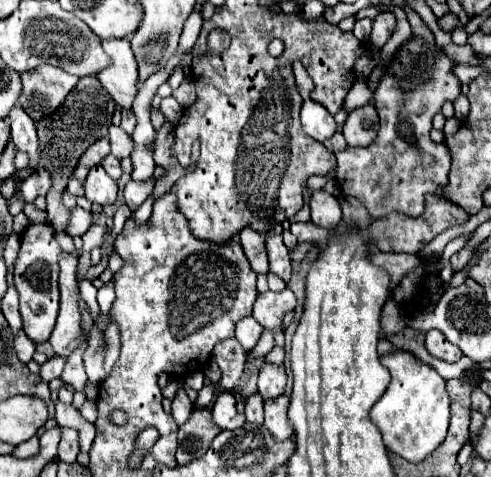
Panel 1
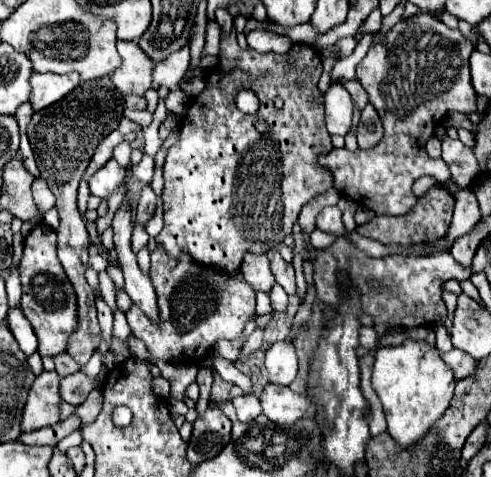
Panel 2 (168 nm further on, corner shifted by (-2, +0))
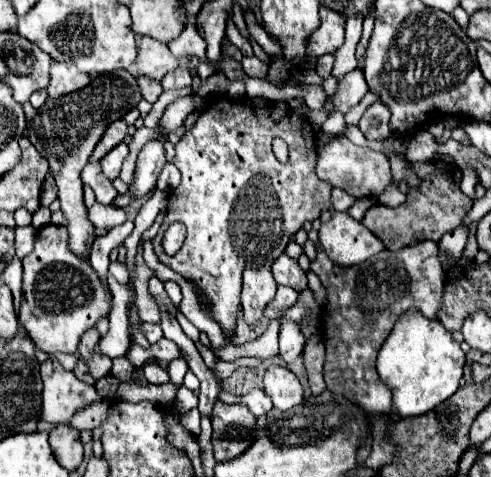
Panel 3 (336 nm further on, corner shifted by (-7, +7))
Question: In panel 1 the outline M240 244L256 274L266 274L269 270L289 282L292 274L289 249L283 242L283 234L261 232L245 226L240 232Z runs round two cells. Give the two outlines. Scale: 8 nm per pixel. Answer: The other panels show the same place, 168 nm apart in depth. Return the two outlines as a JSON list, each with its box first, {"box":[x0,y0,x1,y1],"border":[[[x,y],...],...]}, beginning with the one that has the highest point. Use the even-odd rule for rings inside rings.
[{"box":[240,226,269,274],"border":[[[245,226],[240,232],[240,244],[250,263],[252,271],[256,274],[266,274],[269,271],[266,239],[268,232],[253,230]]]},{"box":[266,232,292,282],"border":[[[268,232],[266,239],[266,251],[268,256],[269,270],[274,275],[279,275],[285,282],[289,282],[292,274],[289,249],[283,242],[283,234]]]}]

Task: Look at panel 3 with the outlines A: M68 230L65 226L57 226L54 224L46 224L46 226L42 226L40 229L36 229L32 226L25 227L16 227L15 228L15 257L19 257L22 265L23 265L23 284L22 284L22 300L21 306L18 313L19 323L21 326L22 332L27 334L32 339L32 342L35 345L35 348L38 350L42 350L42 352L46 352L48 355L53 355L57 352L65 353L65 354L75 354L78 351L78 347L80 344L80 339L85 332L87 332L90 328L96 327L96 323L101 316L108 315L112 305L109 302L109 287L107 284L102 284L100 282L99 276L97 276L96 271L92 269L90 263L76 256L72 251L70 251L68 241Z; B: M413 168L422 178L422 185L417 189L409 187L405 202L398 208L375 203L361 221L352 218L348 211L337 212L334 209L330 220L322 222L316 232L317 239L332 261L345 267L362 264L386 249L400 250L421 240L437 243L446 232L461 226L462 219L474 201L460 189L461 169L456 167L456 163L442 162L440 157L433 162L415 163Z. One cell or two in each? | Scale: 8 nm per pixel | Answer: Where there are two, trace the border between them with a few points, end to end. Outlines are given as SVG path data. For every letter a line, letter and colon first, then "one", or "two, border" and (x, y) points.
A: two, border (37, 230), (35, 232), (33, 248), (20, 260)
B: two, border (361, 220), (375, 235), (387, 248)

